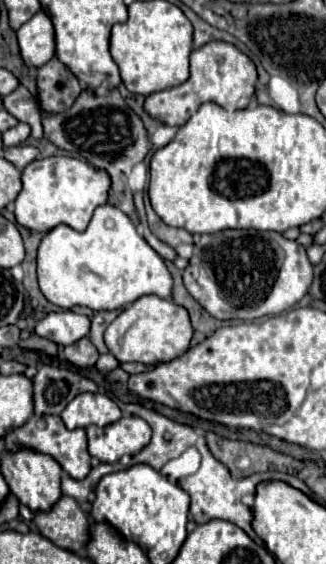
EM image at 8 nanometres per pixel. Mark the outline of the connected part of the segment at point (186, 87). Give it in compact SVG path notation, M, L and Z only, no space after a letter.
M211 41L203 45L201 49L195 49L189 61L191 61L191 77L183 85L171 87L171 89L165 89L165 91L159 91L147 97L145 111L151 117L167 125L181 127L207 101L217 103L223 109L227 107L245 109L249 105L249 99L255 93L257 71L255 71L253 61L247 55L243 55L235 45L223 43L223 41Z

